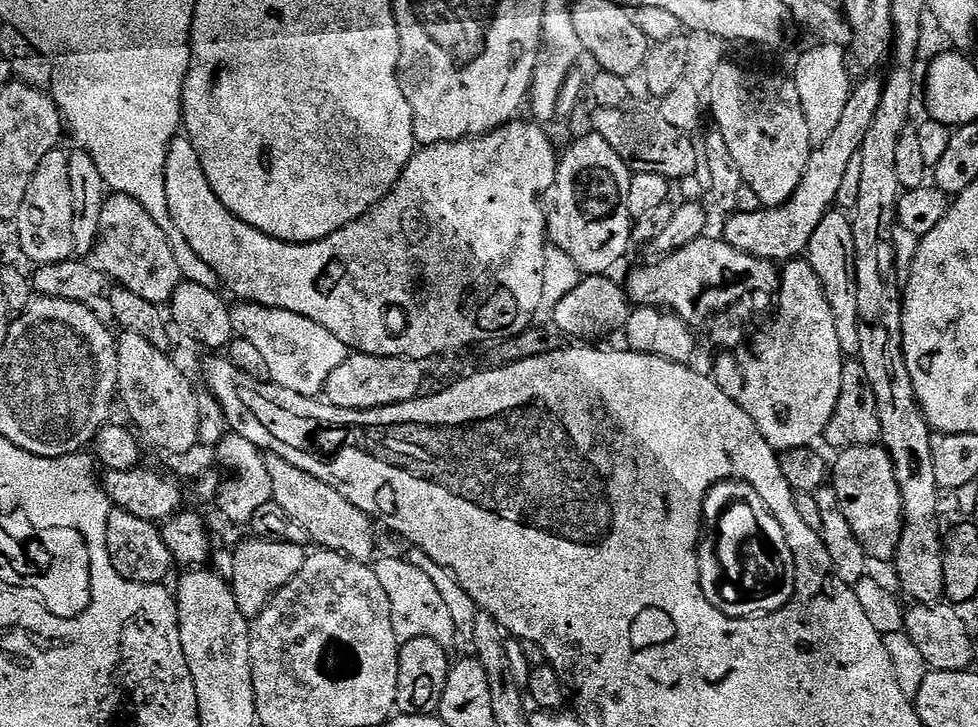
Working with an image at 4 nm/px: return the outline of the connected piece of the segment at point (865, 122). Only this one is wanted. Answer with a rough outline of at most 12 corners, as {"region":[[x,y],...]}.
{"region":[[859,81],[795,195],[733,213],[723,240],[784,264],[863,167],[885,89]]}

